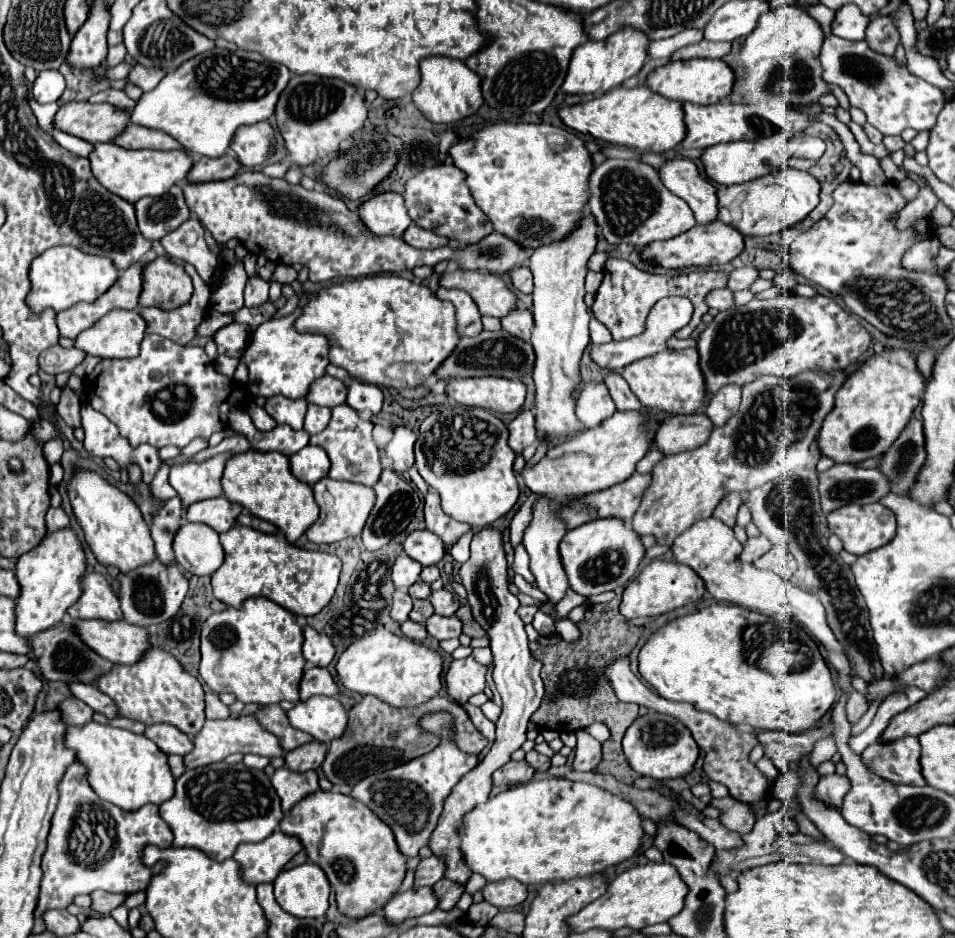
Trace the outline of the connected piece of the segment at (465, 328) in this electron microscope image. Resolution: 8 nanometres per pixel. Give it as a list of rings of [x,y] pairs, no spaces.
[[[438,288],[436,296],[440,300],[448,300],[454,304],[456,308],[456,330],[460,336],[476,336],[482,330],[482,322],[480,322],[480,312],[476,310],[476,304],[472,302],[472,298],[468,294],[464,294],[462,290],[444,290]]]

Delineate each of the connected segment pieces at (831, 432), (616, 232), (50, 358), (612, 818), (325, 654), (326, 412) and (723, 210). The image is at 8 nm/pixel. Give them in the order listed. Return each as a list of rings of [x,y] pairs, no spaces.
[[[886,348],[868,356],[836,392],[836,404],[818,434],[824,456],[842,464],[858,464],[882,456],[908,424],[922,400],[926,378],[916,366],[916,356],[904,348]]]
[[[604,160],[592,170],[588,192],[590,212],[610,244],[648,246],[654,240],[668,240],[696,226],[686,202],[664,188],[656,178],[656,168],[638,160]]]
[[[60,344],[44,350],[38,358],[38,366],[46,374],[60,374],[60,372],[72,372],[86,354],[80,354],[76,348],[62,348]]]
[[[554,776],[544,780],[530,780],[526,784],[516,784],[488,798],[488,802],[474,806],[462,818],[458,828],[464,864],[474,874],[482,874],[486,882],[516,878],[526,886],[604,872],[606,868],[630,858],[640,848],[642,834],[644,830],[640,826],[640,816],[630,802],[594,784],[570,782],[566,778]]]
[[[304,628],[304,644],[302,644],[304,658],[310,666],[328,666],[334,658],[334,644],[328,636],[316,632],[314,628]]]
[[[308,404],[308,412],[306,412],[306,420],[304,420],[304,430],[308,434],[322,432],[328,426],[330,418],[332,418],[332,410],[330,408]]]
[[[794,168],[766,174],[752,182],[726,186],[718,192],[718,220],[734,226],[744,236],[778,234],[782,228],[804,220],[820,202],[820,182],[810,174]]]

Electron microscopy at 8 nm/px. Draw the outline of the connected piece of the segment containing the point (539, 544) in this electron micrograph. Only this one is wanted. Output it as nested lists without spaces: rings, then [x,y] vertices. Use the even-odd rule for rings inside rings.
[[[540,498],[534,506],[534,520],[524,532],[524,546],[530,554],[530,572],[534,574],[538,588],[548,596],[548,602],[552,604],[560,602],[568,590],[568,580],[564,578],[564,568],[560,568],[560,554],[558,554],[558,544],[566,534],[566,528],[564,522],[560,522],[556,510],[558,506],[550,498]]]

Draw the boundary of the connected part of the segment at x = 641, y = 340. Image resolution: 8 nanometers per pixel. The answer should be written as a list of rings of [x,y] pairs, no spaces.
[[[672,296],[672,298],[662,298],[660,302],[656,302],[656,306],[652,308],[648,322],[646,322],[646,330],[644,334],[636,336],[636,338],[628,338],[628,340],[612,340],[608,344],[590,344],[588,346],[588,354],[590,360],[600,366],[600,368],[610,368],[610,370],[622,370],[624,366],[628,366],[630,362],[636,362],[640,358],[652,356],[660,350],[666,350],[666,340],[670,336],[674,336],[676,330],[680,330],[682,326],[686,326],[692,318],[692,302],[688,298],[682,296]]]

